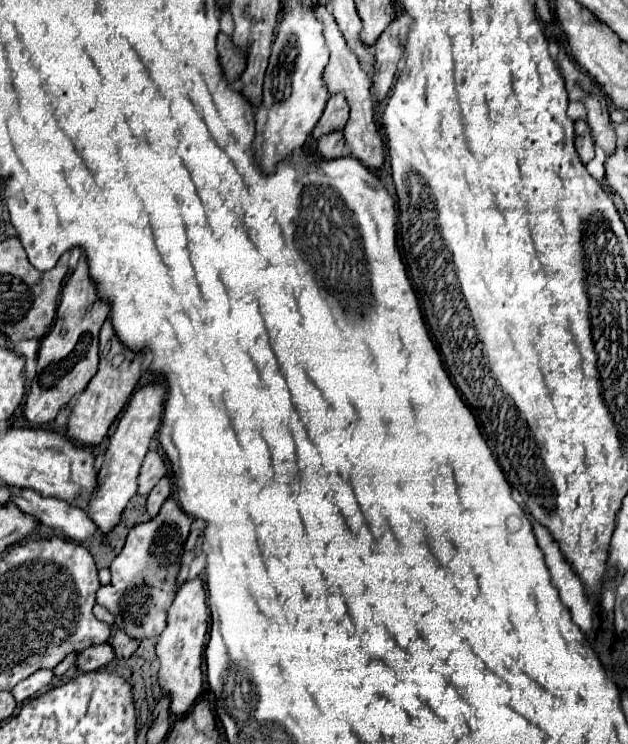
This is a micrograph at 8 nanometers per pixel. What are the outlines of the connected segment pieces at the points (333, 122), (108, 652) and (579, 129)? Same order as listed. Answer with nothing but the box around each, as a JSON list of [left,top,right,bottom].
[[311,93,349,139],[75,643,115,671],[575,121,595,163]]

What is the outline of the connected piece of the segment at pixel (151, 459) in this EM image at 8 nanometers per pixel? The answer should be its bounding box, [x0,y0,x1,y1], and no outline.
[137,449,167,495]

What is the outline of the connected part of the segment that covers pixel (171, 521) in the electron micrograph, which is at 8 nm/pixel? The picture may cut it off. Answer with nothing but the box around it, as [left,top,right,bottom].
[97,497,193,639]

